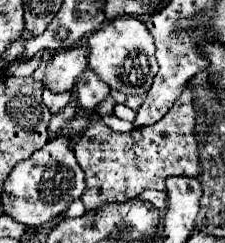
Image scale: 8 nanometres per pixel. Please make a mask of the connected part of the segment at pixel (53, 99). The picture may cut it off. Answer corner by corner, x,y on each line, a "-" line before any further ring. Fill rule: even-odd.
47,87
43,89
43,103
49,107
49,111
51,113
57,113
59,109
63,109
67,103
69,103
69,99
71,99
71,95
69,93
53,93
53,91
49,91

